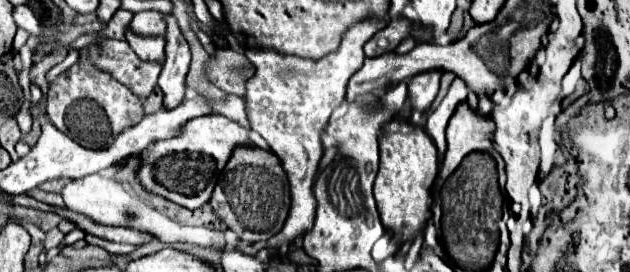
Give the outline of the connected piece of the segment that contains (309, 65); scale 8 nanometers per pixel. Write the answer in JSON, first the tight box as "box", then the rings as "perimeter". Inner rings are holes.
{"box":[245,18,386,254],"perimeter":[[[374,18],[354,24],[342,36],[342,44],[336,52],[330,52],[322,60],[304,60],[296,56],[282,56],[274,50],[258,50],[248,47],[245,55],[256,66],[256,74],[246,82],[246,116],[252,126],[270,146],[270,150],[282,160],[284,170],[288,172],[292,208],[288,220],[278,236],[268,244],[272,254],[278,254],[284,242],[294,242],[298,236],[310,230],[314,222],[314,174],[322,156],[320,132],[328,124],[336,106],[340,106],[346,94],[346,82],[362,66],[364,50],[362,46],[386,26],[386,18]]]}

